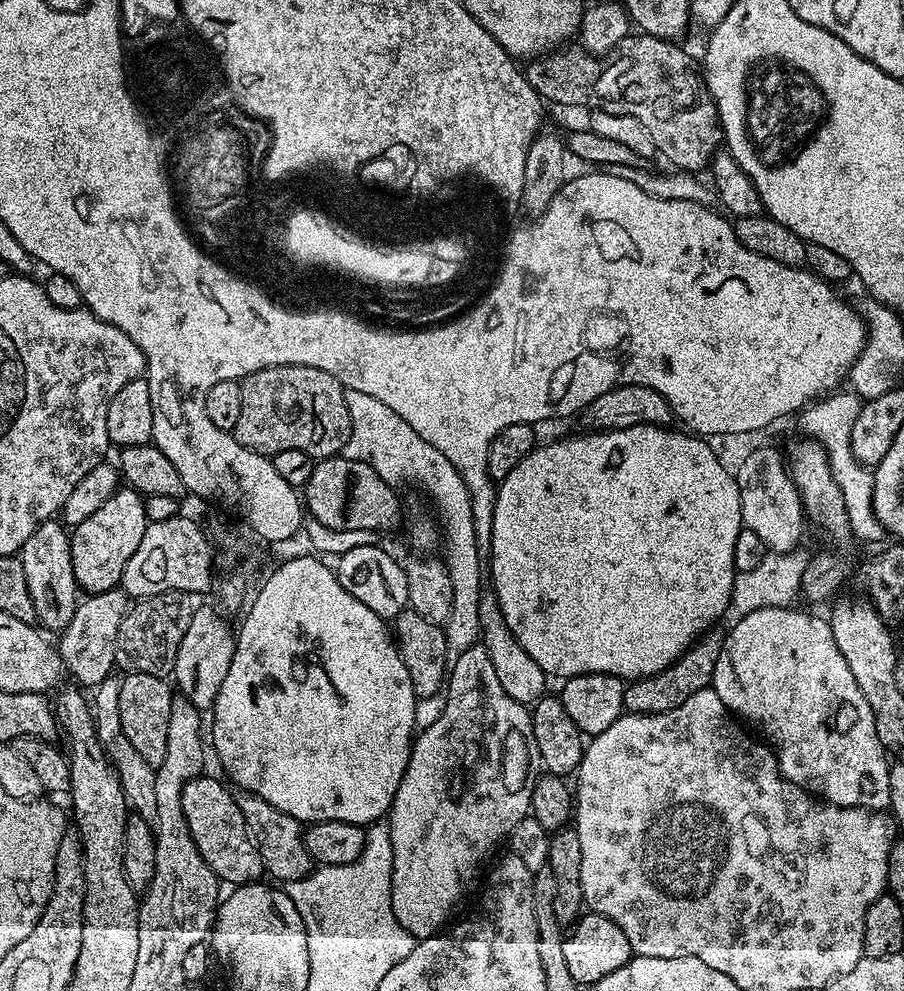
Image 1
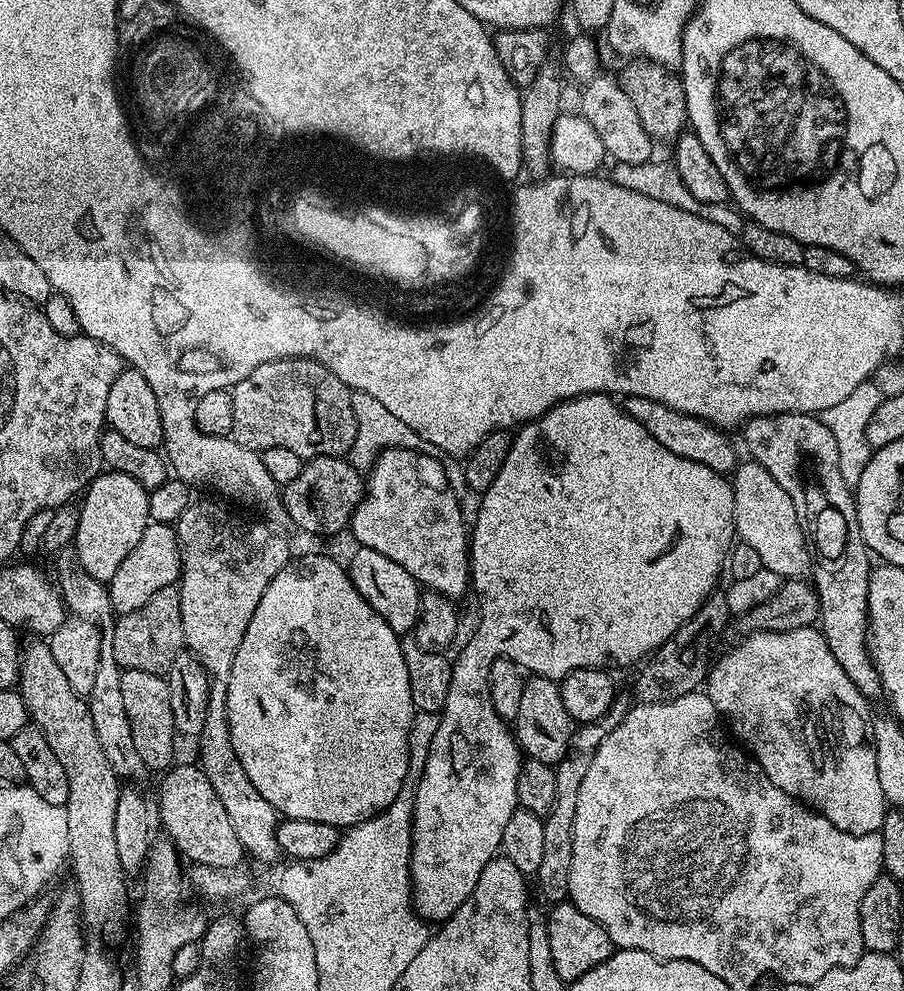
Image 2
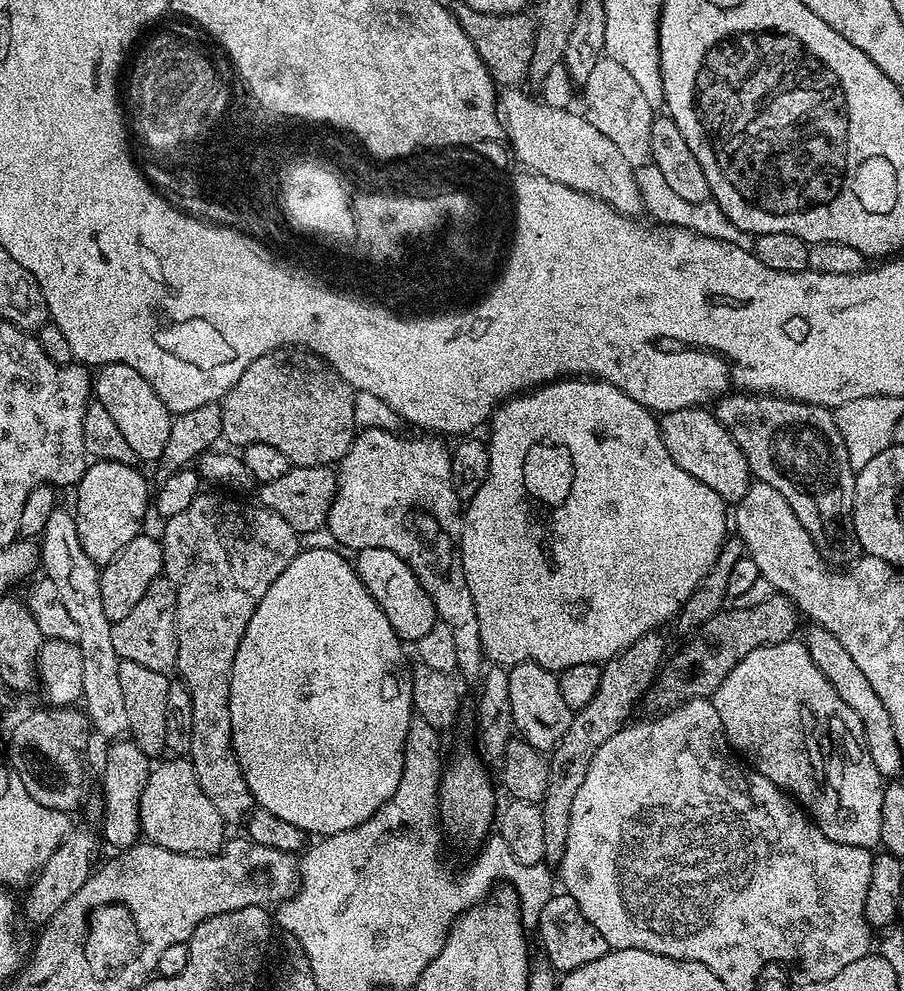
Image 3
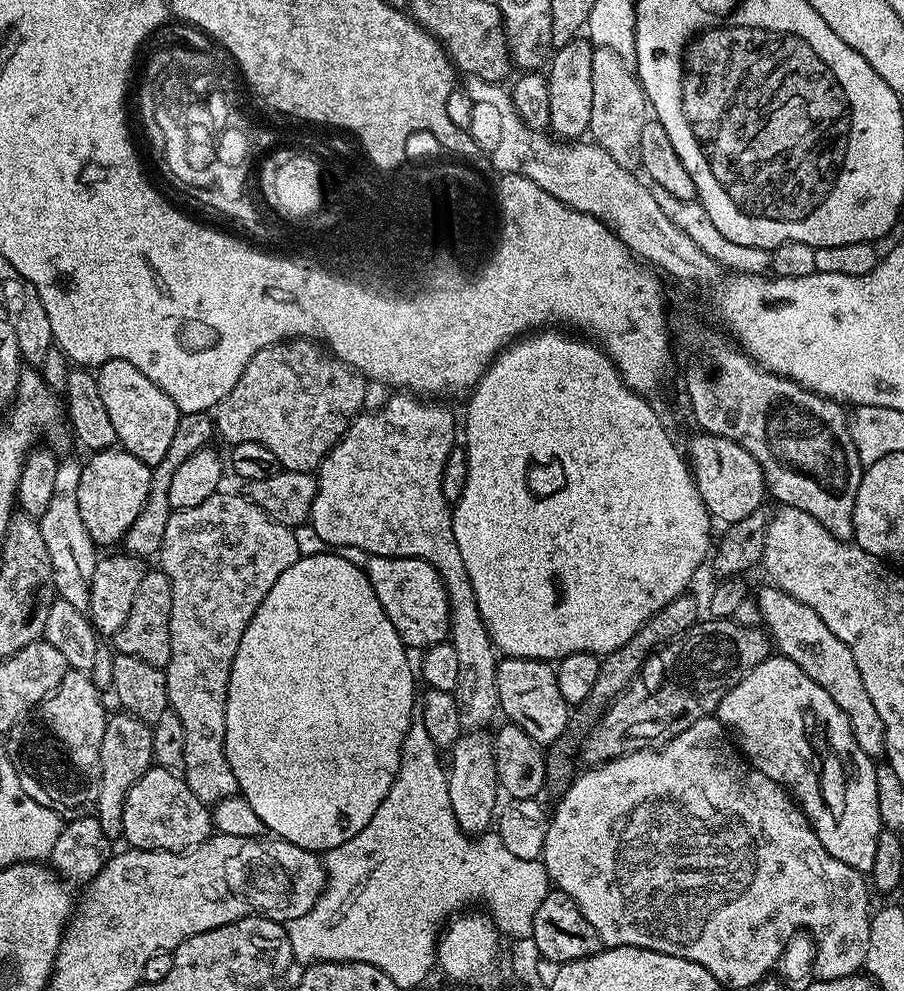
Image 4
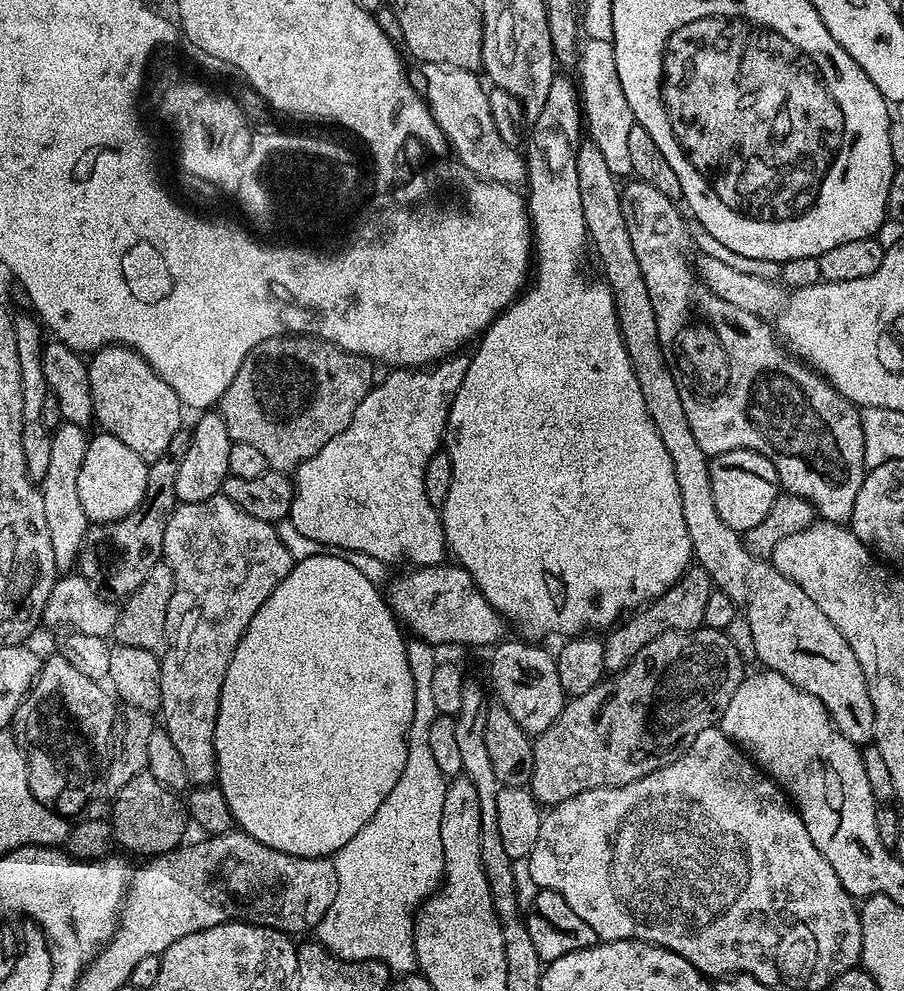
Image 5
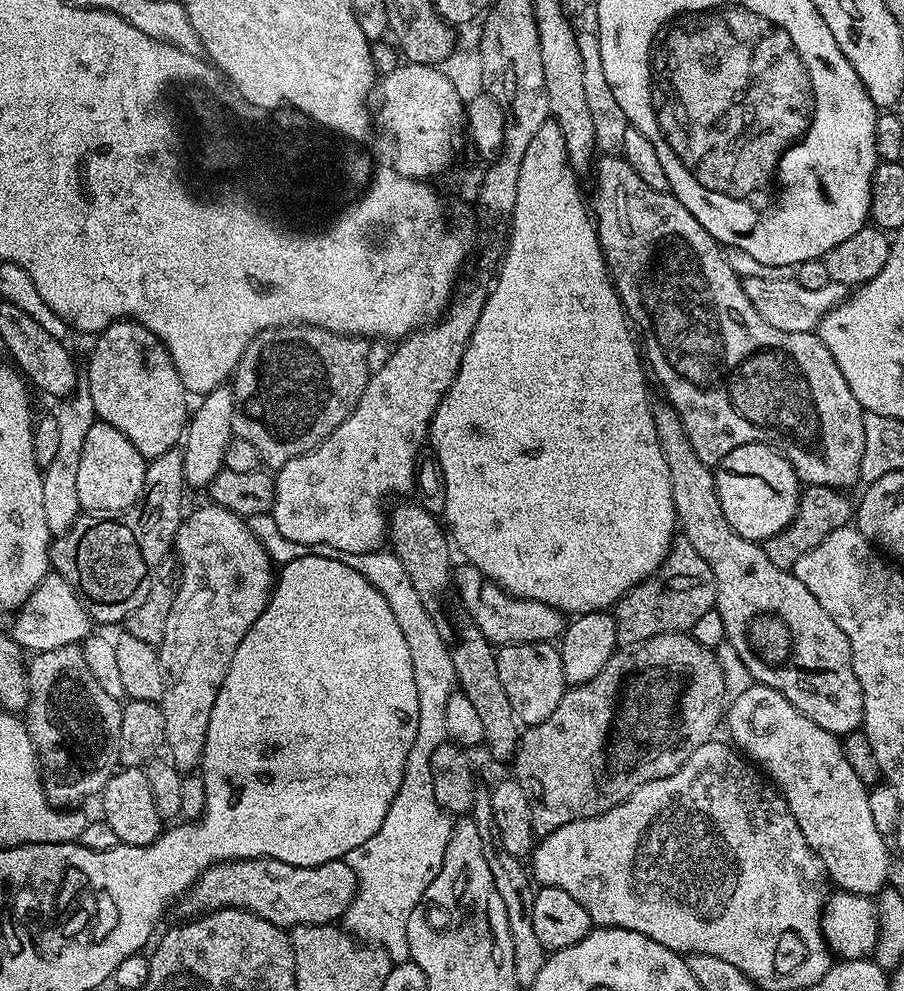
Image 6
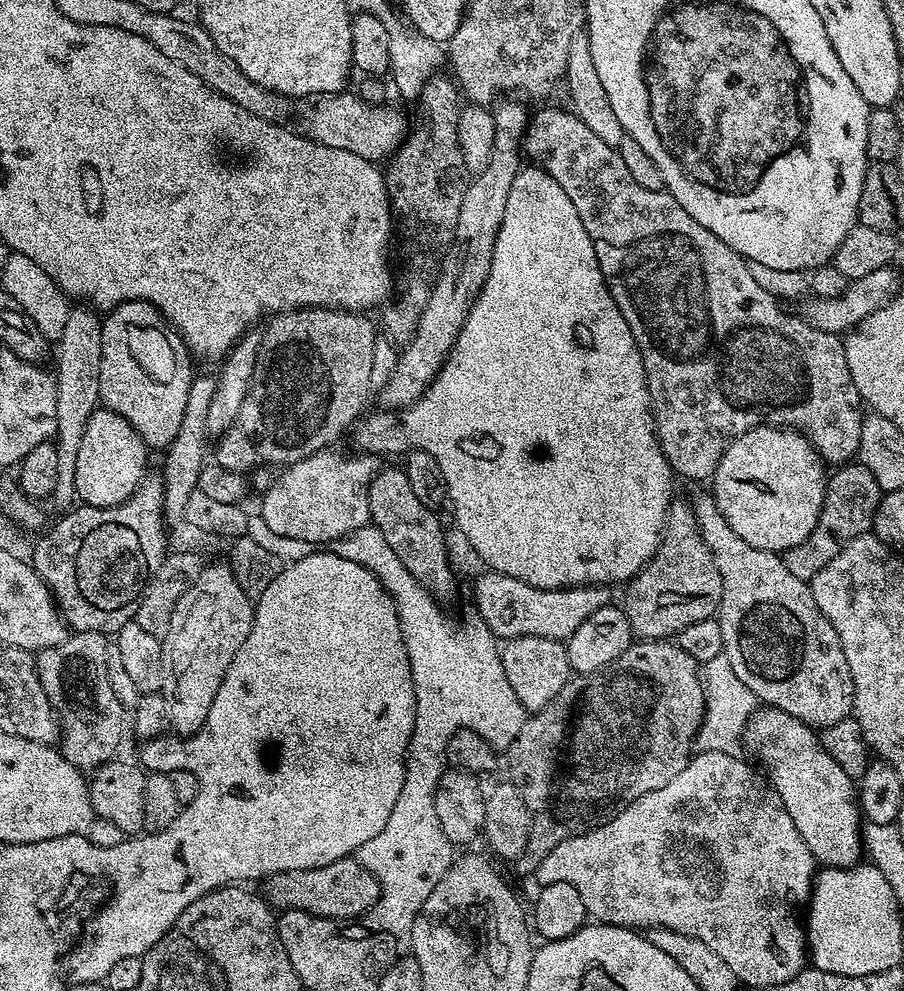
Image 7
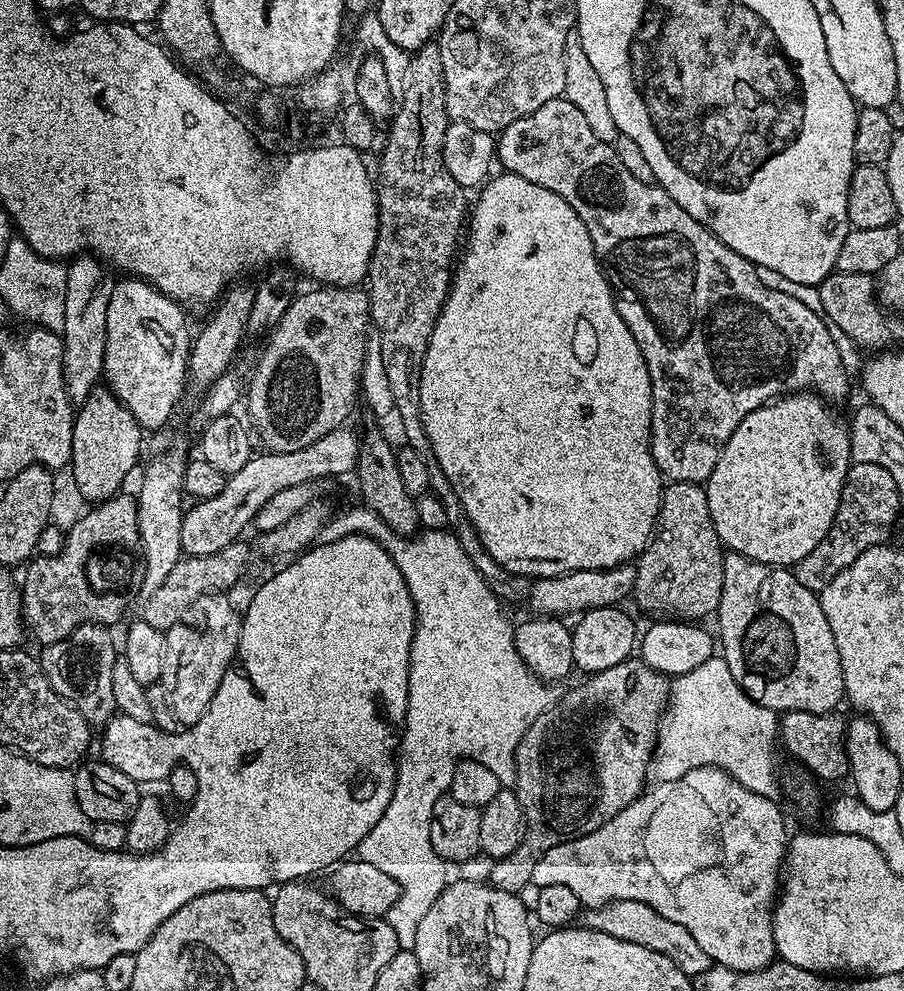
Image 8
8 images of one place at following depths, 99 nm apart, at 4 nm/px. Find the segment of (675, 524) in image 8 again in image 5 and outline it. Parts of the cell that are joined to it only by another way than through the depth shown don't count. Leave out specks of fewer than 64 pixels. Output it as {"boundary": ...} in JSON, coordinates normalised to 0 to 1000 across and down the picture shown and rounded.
{"boundary":[[[773,571],[762,572],[744,593],[737,594],[729,603],[718,605],[707,616],[700,617],[694,625],[683,629],[667,643],[669,679],[687,678],[704,663],[706,656],[723,648],[723,644],[728,644],[735,638],[765,638],[769,634],[775,633],[781,620],[781,607],[785,604],[788,596],[790,590],[783,576]]]}

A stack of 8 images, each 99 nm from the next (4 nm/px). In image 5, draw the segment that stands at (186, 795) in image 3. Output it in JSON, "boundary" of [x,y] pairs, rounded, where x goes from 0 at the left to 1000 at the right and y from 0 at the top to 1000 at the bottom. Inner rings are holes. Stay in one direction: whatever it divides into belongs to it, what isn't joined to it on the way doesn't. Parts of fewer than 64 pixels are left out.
{"boundary":[[[162,777],[155,779],[139,793],[127,800],[122,830],[127,851],[138,856],[138,861],[147,860],[155,866],[179,864],[184,860],[194,860],[200,855],[206,832],[206,815],[200,804],[180,795]],[[142,859],[142,860],[140,860]]]}

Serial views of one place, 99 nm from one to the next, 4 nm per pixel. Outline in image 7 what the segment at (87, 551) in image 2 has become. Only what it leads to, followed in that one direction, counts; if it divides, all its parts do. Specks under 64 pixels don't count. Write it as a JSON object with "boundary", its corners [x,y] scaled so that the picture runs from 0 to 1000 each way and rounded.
{"boundary":[[[111,410],[100,418],[87,449],[82,477],[85,502],[98,513],[125,513],[139,507],[159,485],[166,453],[153,434],[131,418]]]}

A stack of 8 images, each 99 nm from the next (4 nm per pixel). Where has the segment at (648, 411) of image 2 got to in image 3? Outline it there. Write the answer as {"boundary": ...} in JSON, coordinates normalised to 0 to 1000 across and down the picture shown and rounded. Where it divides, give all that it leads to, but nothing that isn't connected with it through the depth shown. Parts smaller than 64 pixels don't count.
{"boundary":[[[771,410],[737,416],[729,421],[728,427],[739,460],[751,472],[772,482],[772,486],[785,490],[785,494],[790,494],[790,498],[794,498],[802,507],[819,506],[834,483],[832,475],[827,473],[816,446],[808,442],[799,426],[794,426],[782,411]]]}

